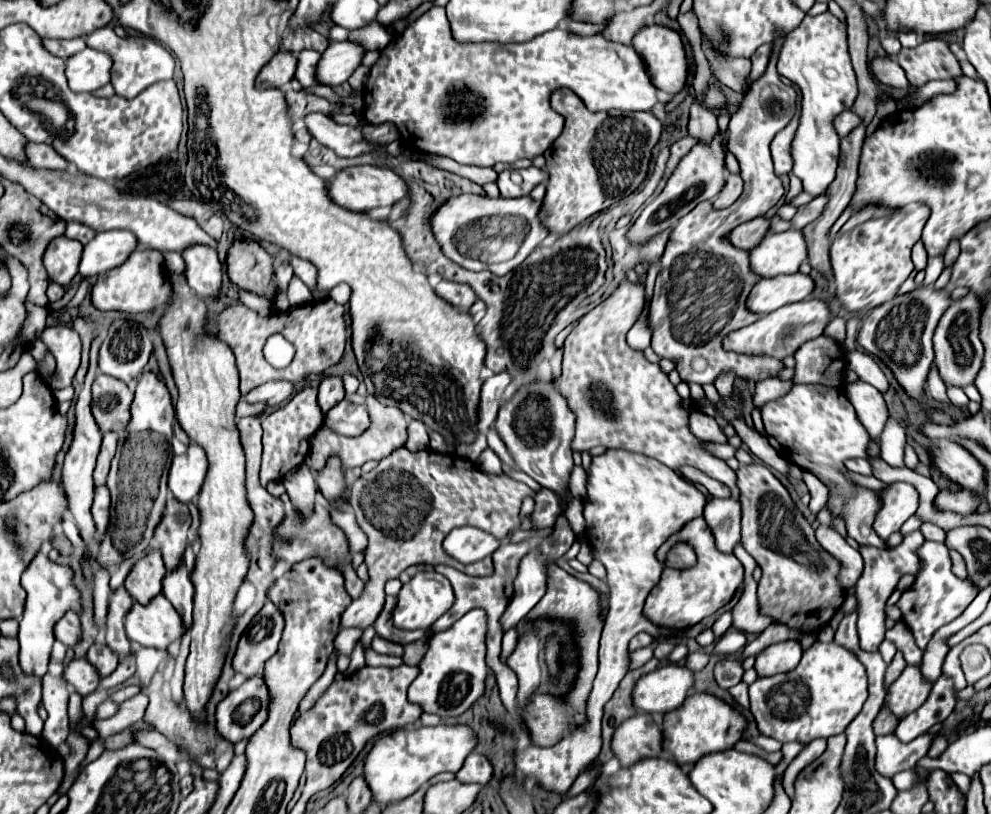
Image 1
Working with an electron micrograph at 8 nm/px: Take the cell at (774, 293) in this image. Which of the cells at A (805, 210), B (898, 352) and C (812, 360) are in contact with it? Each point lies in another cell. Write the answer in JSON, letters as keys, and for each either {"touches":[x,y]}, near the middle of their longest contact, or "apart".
{"A":"apart","B":"apart","C":"apart"}

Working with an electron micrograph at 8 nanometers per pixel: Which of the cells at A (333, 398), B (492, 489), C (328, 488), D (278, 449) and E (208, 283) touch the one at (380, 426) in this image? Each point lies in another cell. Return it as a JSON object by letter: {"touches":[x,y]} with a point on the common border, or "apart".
{"A":"apart","B":{"touches":[391,452]},"C":{"touches":[328,461]},"D":{"touches":[308,443]},"E":"apart"}

